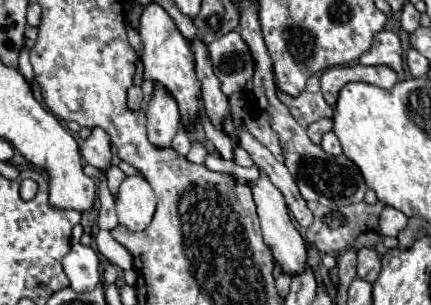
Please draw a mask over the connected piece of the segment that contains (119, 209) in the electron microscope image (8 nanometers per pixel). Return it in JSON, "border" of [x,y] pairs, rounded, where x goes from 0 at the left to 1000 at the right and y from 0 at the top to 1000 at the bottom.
{"border":[[[329,574],[292,580],[269,633],[269,705],[302,757],[329,757],[362,685],[362,639]]]}

